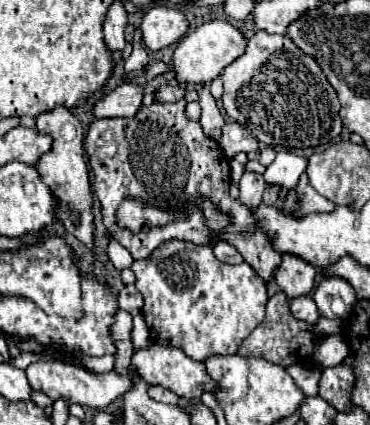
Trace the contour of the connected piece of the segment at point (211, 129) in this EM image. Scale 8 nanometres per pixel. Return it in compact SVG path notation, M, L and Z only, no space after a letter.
M208 84L202 86L202 90L200 90L200 100L198 100L198 102L200 102L200 106L202 106L200 124L202 124L204 134L208 134L208 136L214 138L214 140L220 140L222 128L224 128L226 120L224 120L224 116L220 114L220 110L218 110L218 106L216 106L216 100L214 100L212 94L210 94Z

